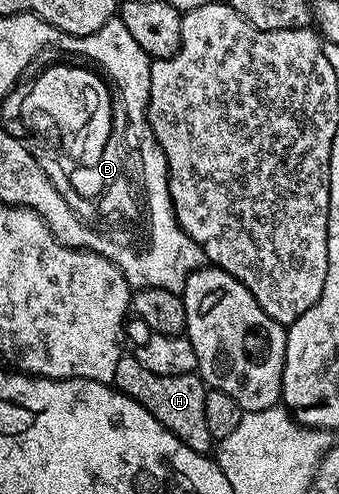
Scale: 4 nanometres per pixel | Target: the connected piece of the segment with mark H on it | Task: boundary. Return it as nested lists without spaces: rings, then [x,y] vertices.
[[[123,355],[120,363],[116,363],[116,375],[113,386],[136,399],[149,413],[156,415],[176,439],[180,439],[192,451],[209,454],[212,449],[212,438],[208,431],[208,423],[204,420],[204,399],[208,392],[208,386],[197,372],[185,373],[184,375],[156,375],[156,371],[148,371],[144,363],[138,361],[137,356]]]

